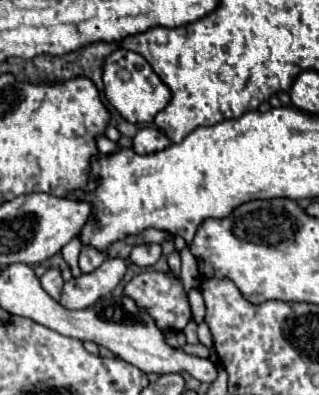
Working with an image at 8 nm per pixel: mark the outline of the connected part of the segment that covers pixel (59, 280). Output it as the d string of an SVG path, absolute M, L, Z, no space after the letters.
M49 268L43 276L41 276L41 286L43 290L51 296L51 298L59 298L61 296L61 288L63 288L63 276L61 276L61 270L59 268Z

